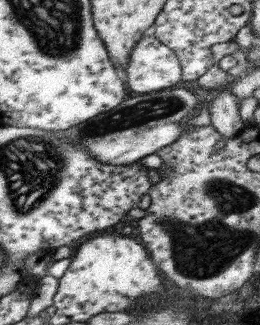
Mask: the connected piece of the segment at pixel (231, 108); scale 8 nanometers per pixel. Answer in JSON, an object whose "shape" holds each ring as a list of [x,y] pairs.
{"shape":[[[222,88],[207,104],[211,126],[218,135],[232,139],[241,132],[244,124],[238,116],[236,96],[230,89]]]}

